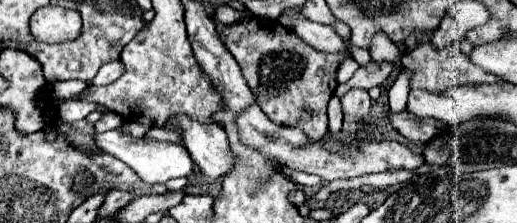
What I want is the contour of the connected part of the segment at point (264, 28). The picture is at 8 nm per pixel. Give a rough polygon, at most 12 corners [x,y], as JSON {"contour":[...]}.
{"contour":[[278,20],[226,26],[258,106],[276,124],[326,136],[338,54]]}

